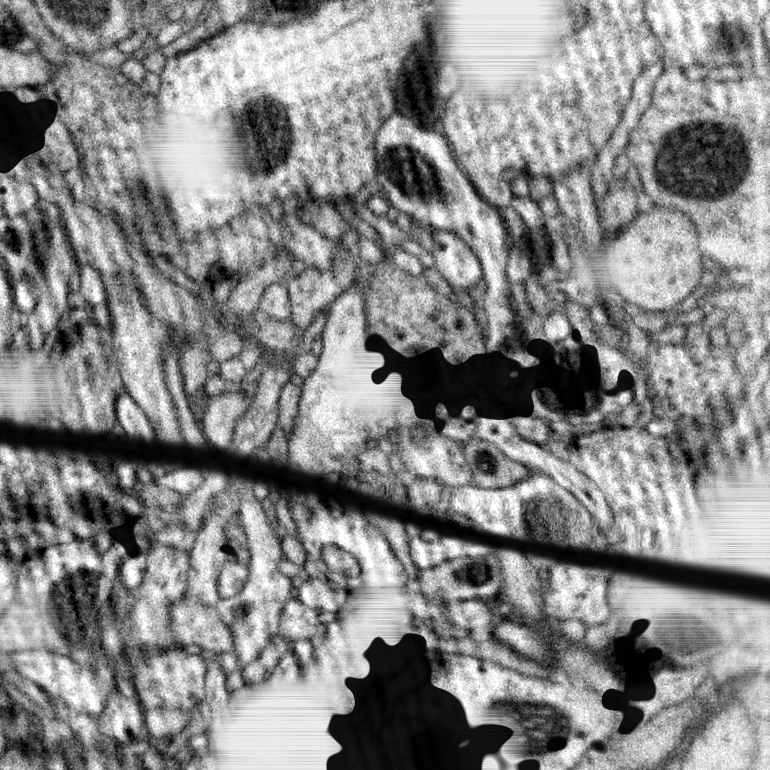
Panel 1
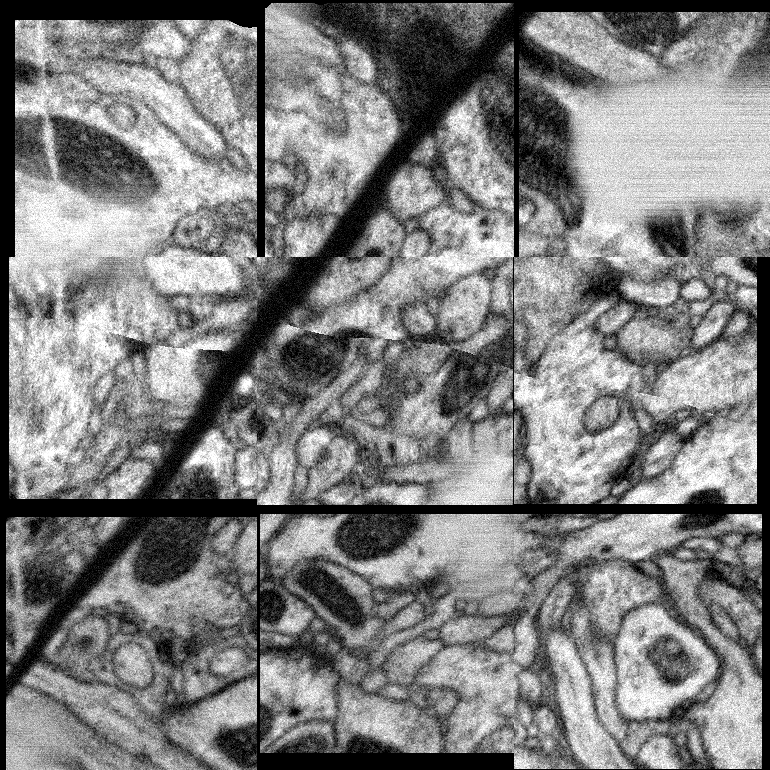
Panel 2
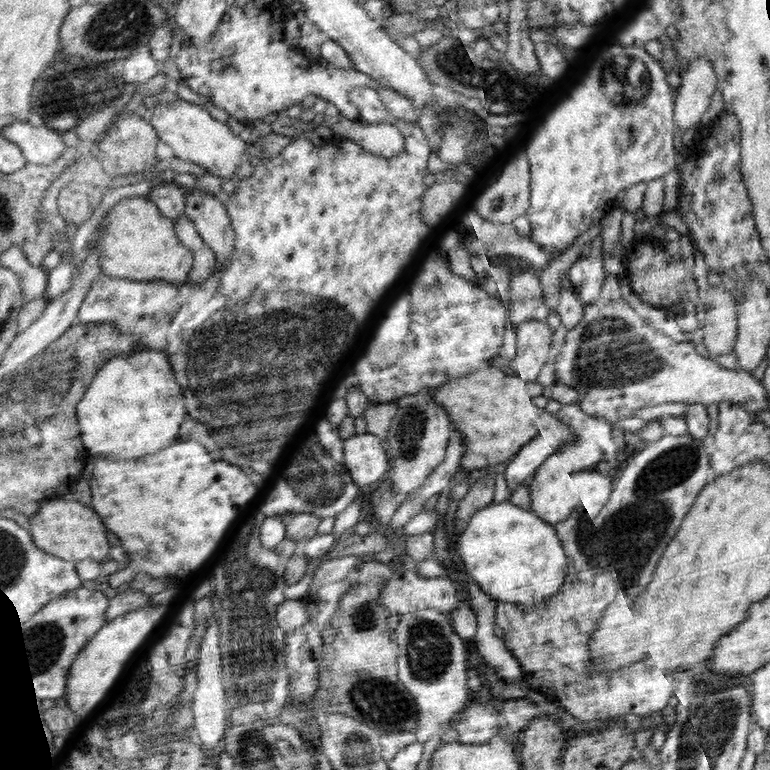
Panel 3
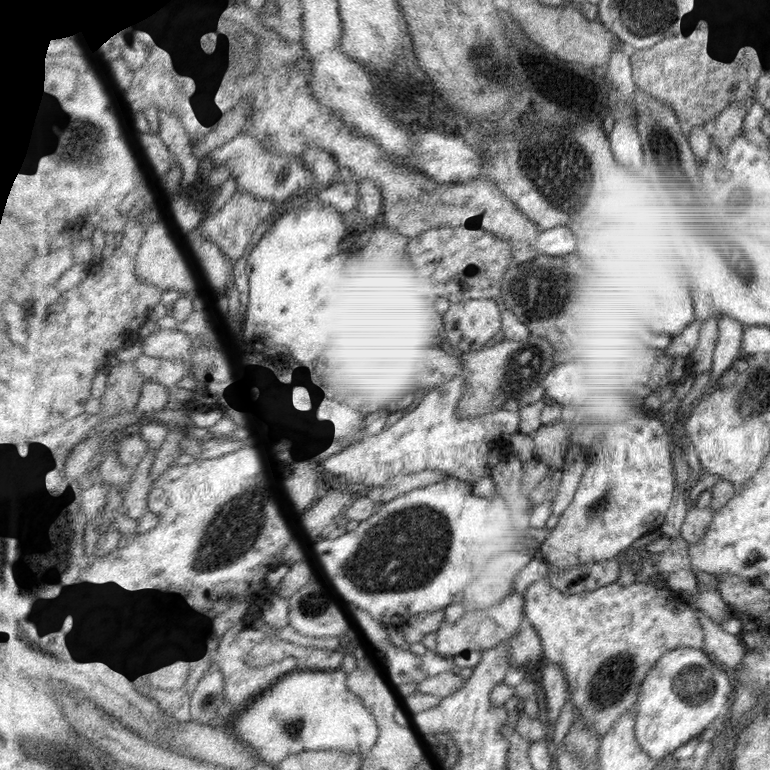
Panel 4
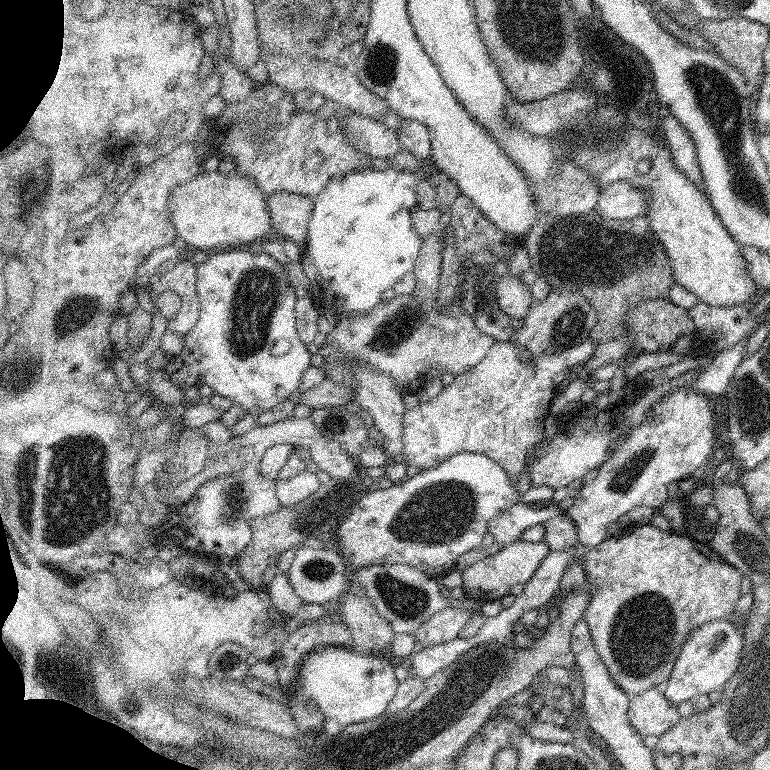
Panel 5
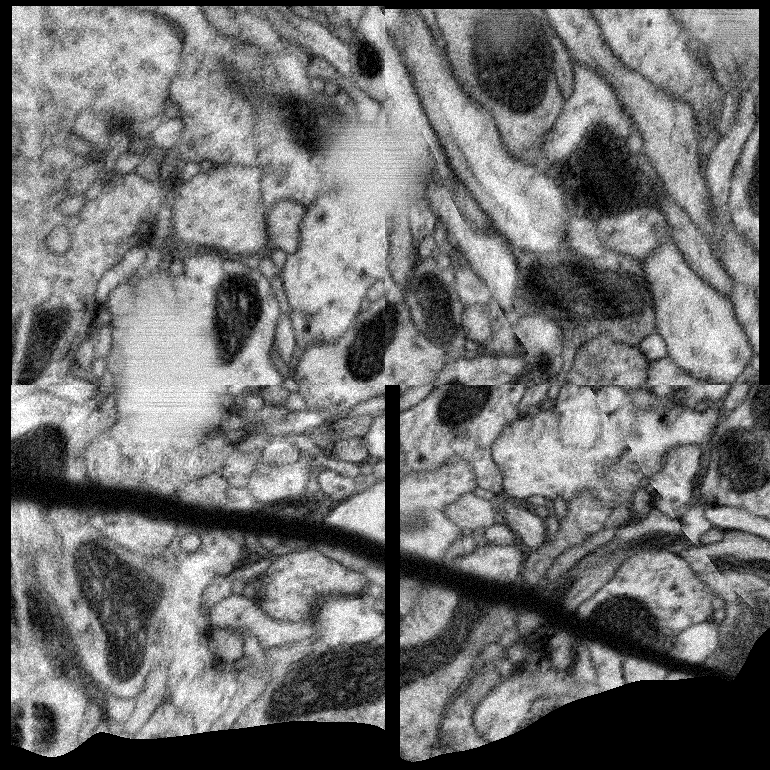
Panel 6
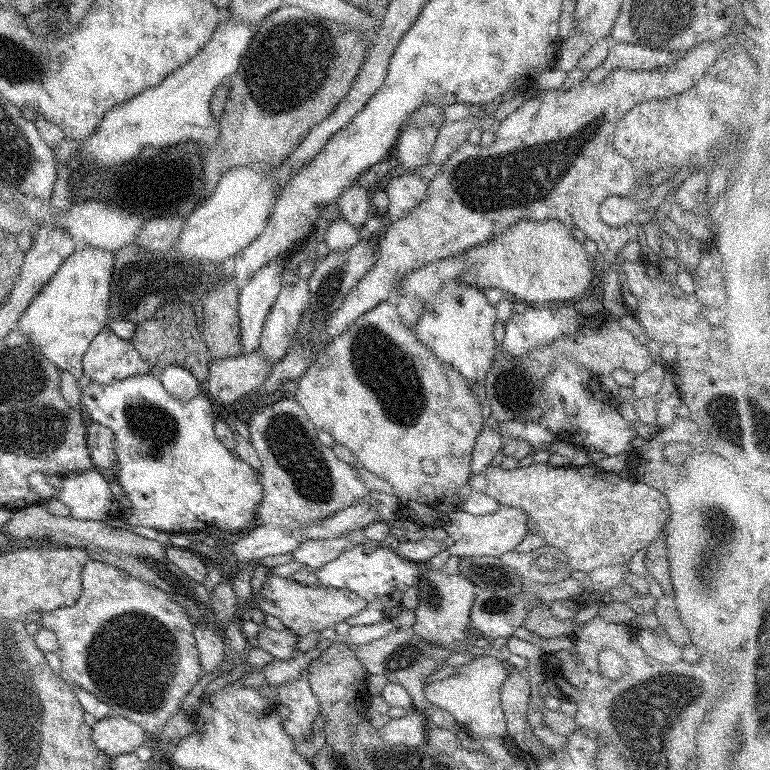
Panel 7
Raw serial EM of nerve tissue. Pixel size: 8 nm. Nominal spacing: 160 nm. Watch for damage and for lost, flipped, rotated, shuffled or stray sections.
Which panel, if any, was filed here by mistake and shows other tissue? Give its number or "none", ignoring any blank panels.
3

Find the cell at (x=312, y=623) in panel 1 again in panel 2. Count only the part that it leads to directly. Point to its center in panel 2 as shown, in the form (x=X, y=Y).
(x=499, y=604)

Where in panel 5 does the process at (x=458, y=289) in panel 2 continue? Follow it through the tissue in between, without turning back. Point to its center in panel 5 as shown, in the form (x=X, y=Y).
(x=512, y=296)

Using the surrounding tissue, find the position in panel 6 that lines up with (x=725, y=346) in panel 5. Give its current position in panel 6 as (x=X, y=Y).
(x=717, y=387)

